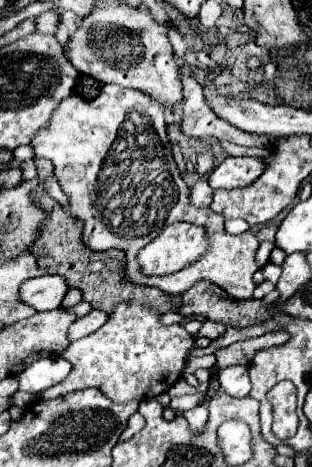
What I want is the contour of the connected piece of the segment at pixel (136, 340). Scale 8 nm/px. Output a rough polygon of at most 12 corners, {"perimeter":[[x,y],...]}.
{"perimeter":[[119,303],[73,341],[71,375],[41,393],[95,387],[115,403],[173,387],[195,349],[155,307]]}

